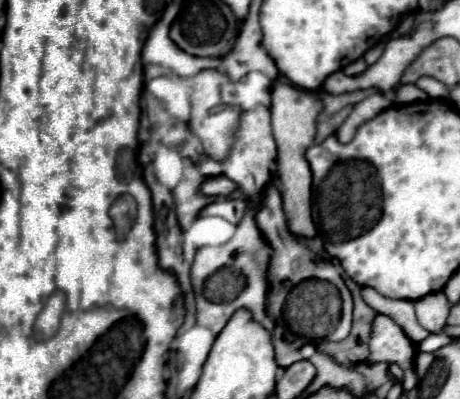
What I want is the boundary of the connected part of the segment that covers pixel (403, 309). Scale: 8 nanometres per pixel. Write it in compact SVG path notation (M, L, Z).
M362 287L362 299L378 313L390 315L402 329L404 333L414 341L420 343L424 341L430 333L424 331L418 325L418 319L414 315L414 303L408 299L388 299L384 295L380 295L378 291L374 291L372 287Z

